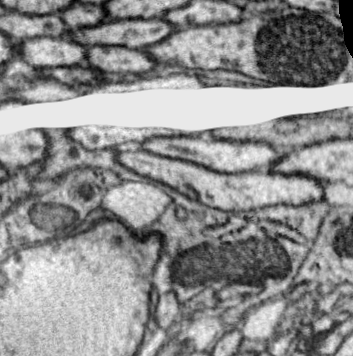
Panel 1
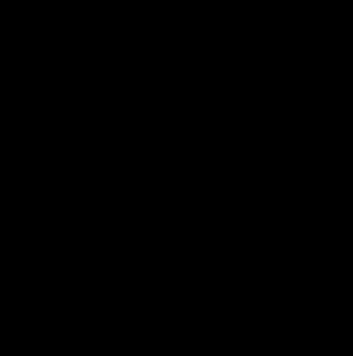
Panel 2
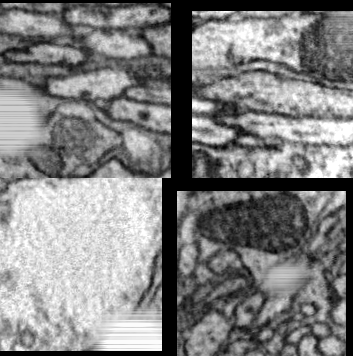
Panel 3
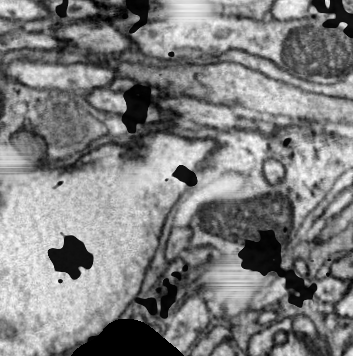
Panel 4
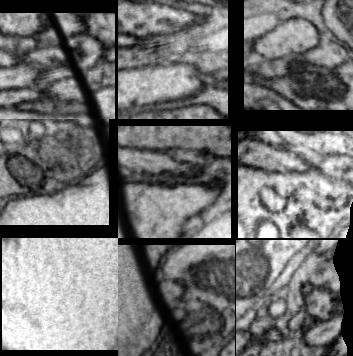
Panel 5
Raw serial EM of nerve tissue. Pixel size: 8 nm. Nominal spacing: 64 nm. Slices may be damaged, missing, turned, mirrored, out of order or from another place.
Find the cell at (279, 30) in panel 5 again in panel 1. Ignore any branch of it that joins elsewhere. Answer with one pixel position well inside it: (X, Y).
(313, 0)

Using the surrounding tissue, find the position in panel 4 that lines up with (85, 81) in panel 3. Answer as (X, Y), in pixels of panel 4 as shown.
(82, 73)

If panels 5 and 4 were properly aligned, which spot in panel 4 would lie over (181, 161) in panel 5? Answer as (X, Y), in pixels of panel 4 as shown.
(203, 105)

